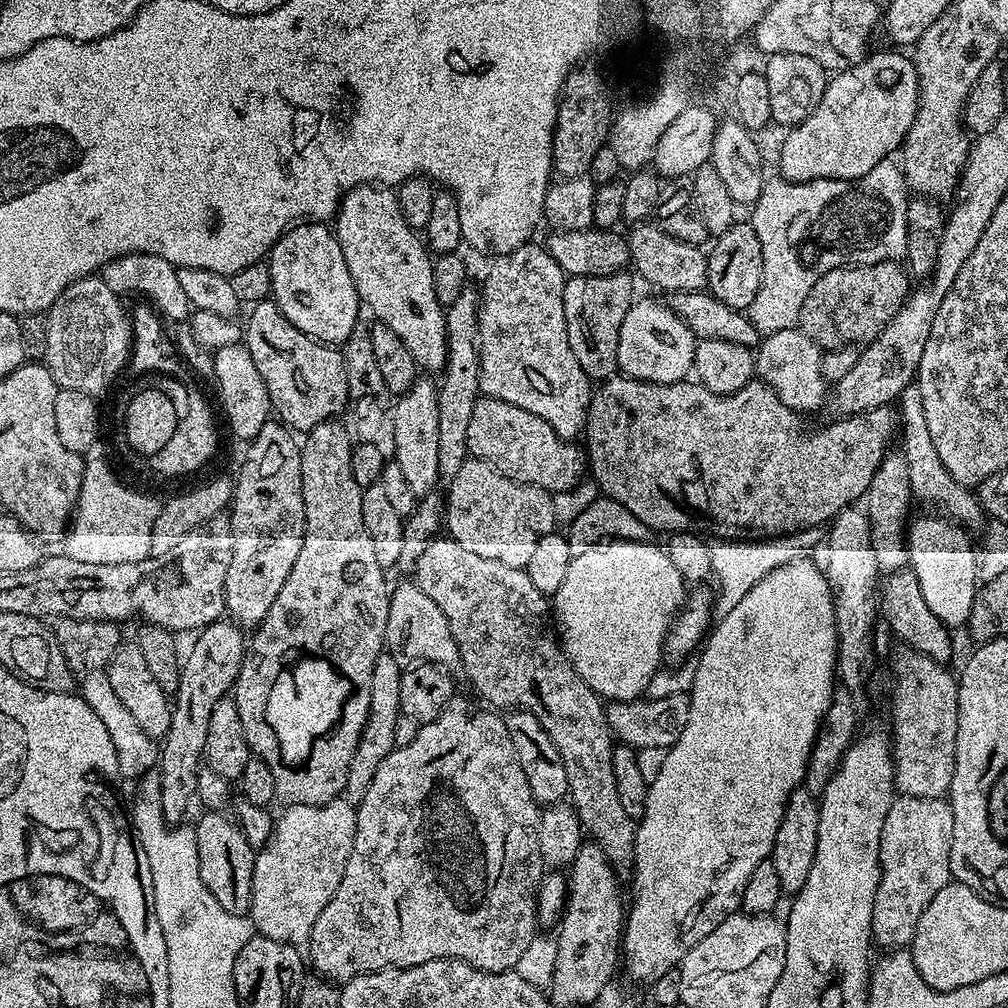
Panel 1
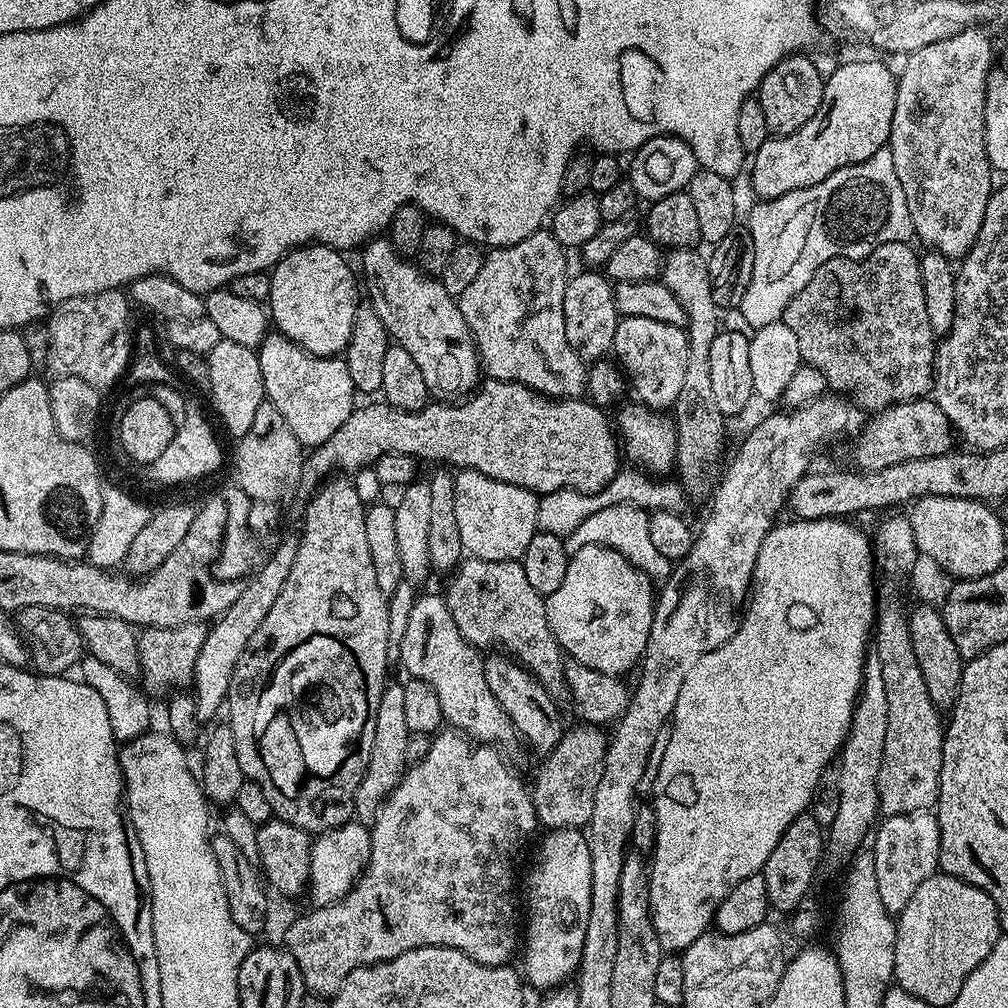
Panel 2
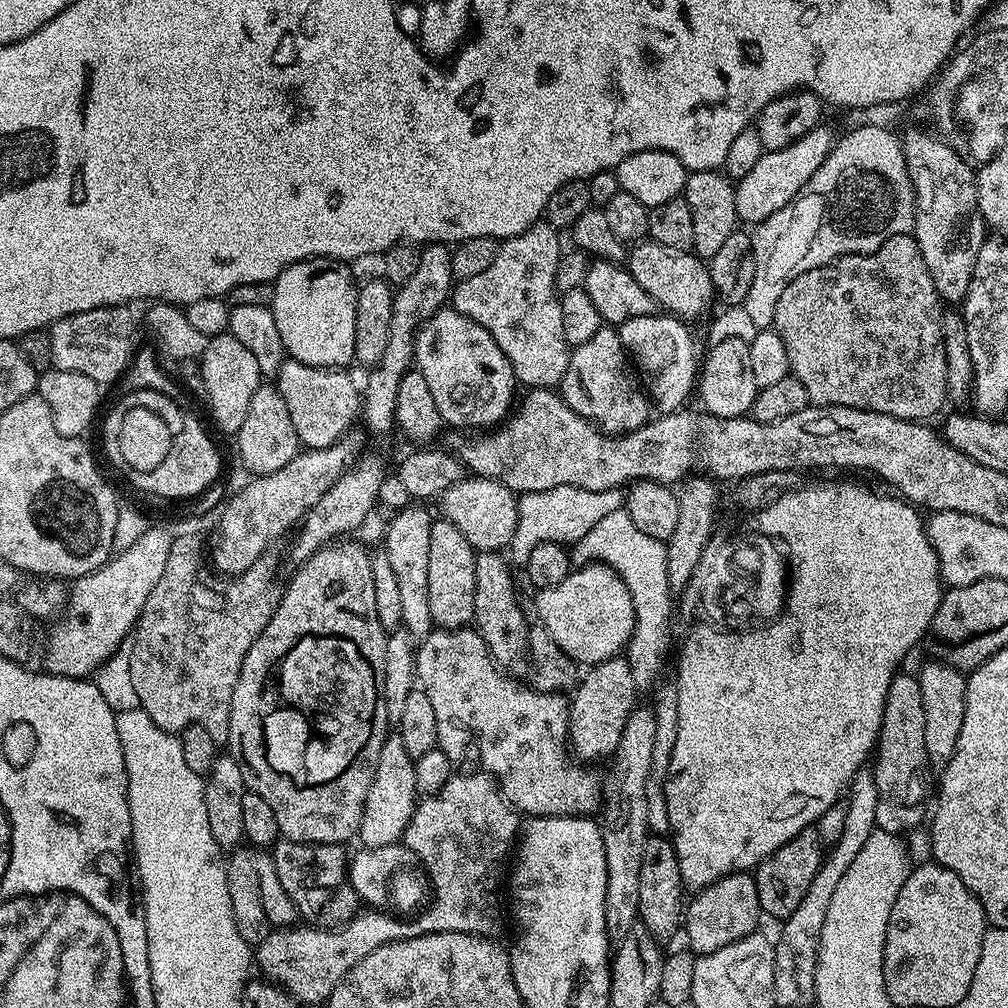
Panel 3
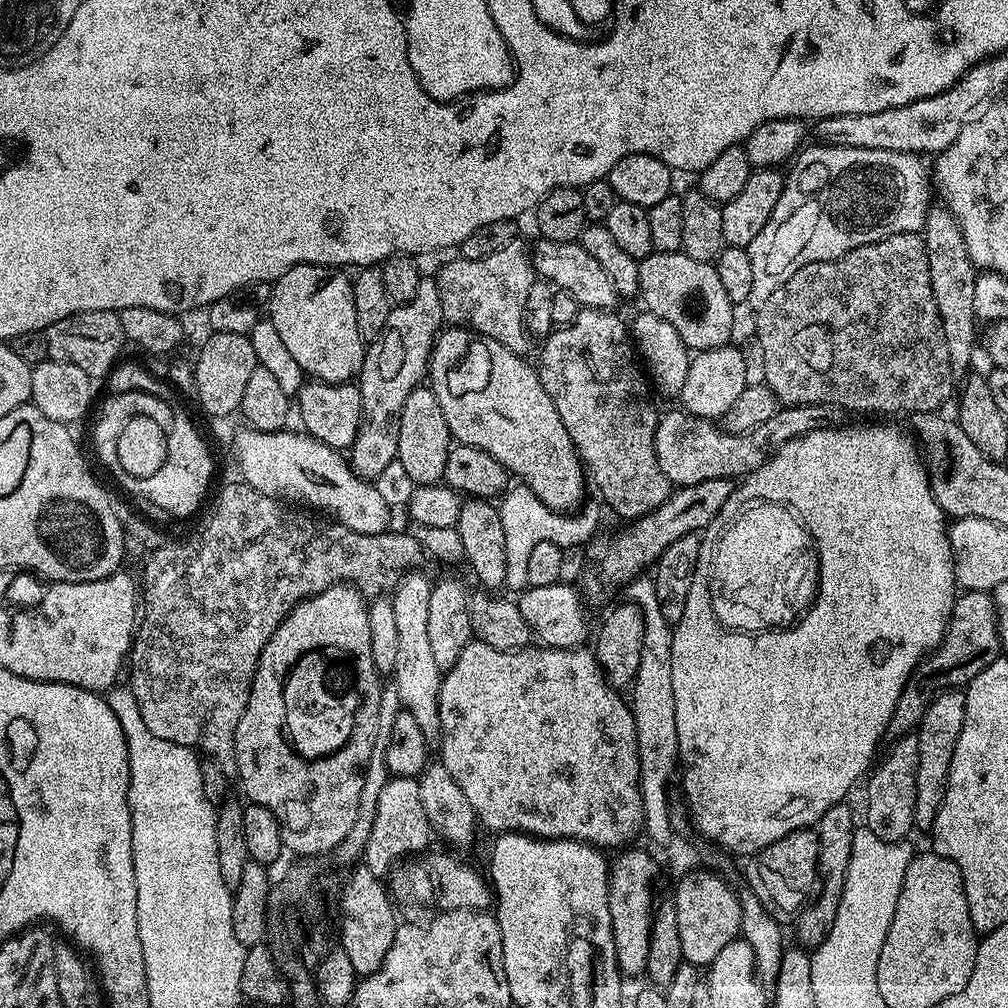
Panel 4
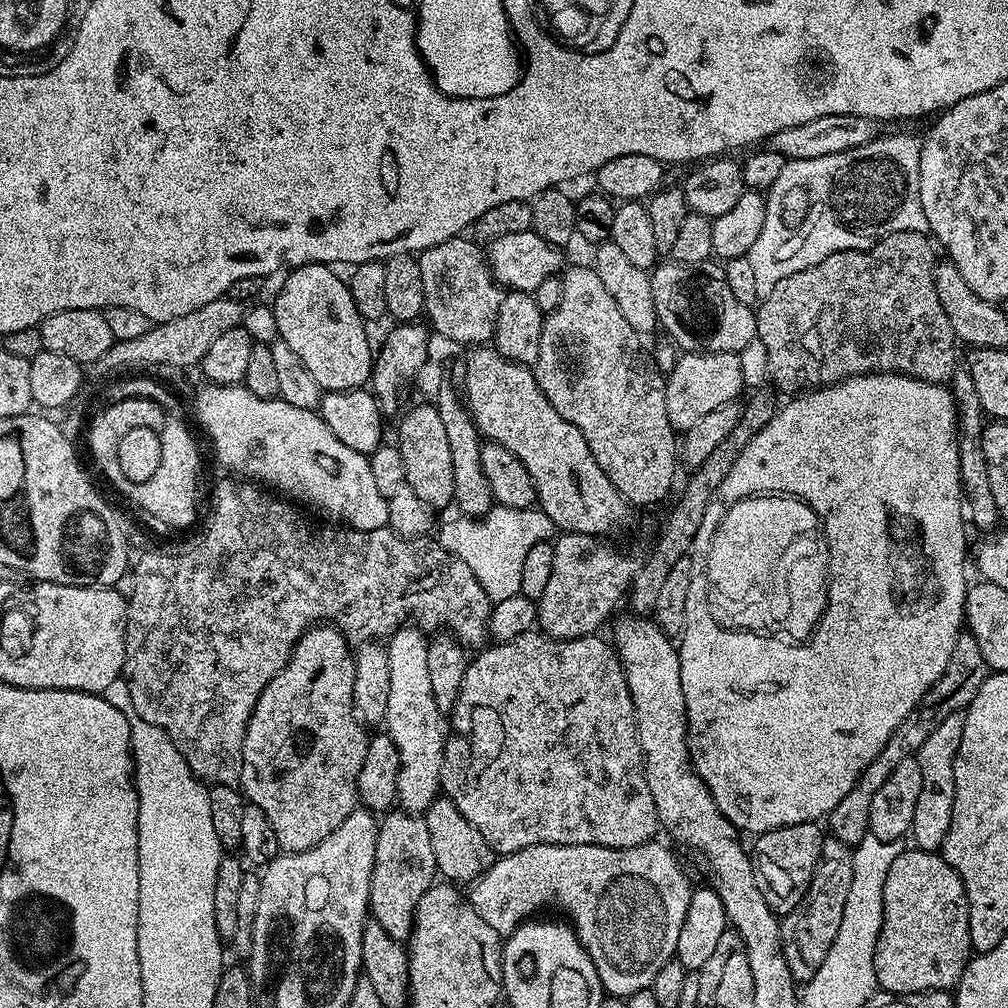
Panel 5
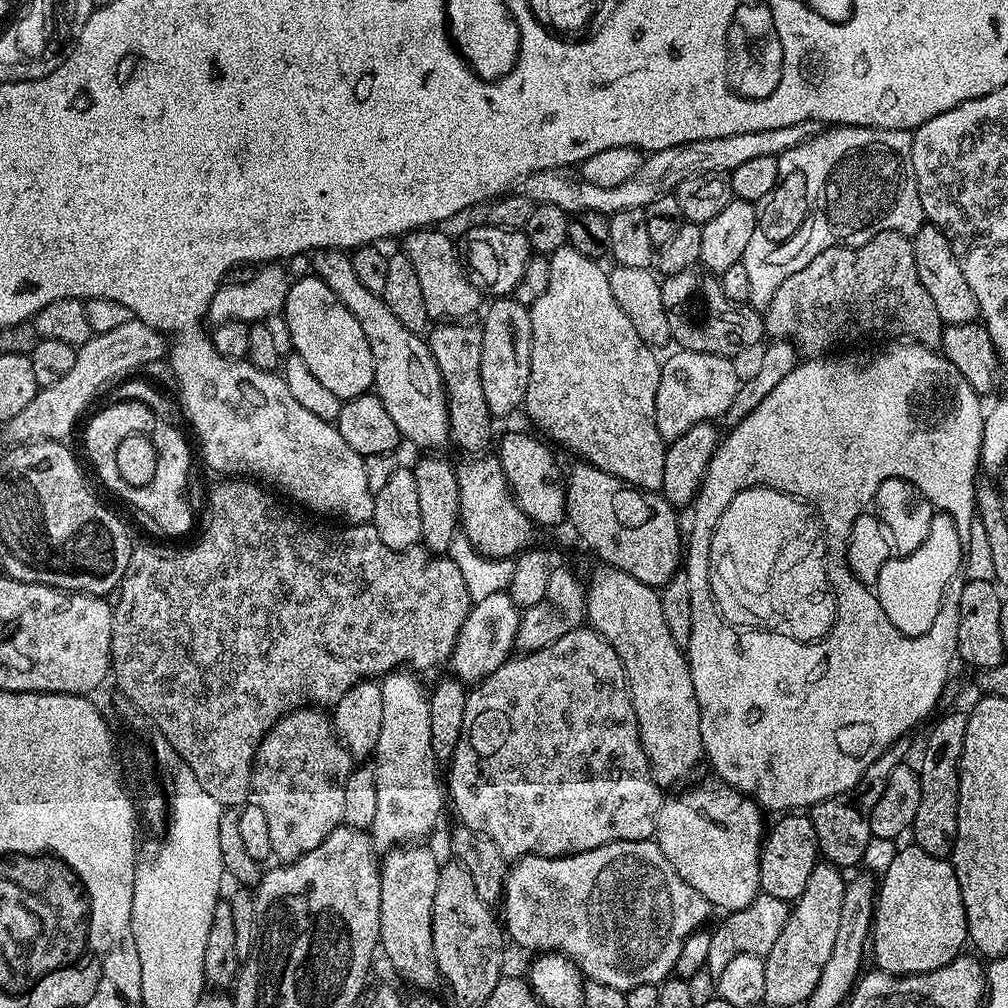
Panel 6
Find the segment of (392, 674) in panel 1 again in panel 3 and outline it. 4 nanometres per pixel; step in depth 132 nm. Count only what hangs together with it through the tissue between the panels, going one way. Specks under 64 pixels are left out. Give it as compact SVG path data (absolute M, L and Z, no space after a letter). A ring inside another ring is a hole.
M389 734L384 738L384 745L378 754L378 766L374 770L370 790L366 794L358 833L358 840L361 840L359 843L365 848L401 843L417 803L416 761L413 756L406 754L399 734Z

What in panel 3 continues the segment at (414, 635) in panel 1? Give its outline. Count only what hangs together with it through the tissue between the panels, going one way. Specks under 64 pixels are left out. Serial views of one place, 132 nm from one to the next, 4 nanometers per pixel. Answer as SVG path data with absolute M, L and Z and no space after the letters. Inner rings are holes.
M475 627L467 628L436 628L429 636L423 637L415 649L415 679L419 687L430 698L430 703L434 709L436 721L438 721L438 747L445 752L453 762L460 760L472 760L477 756L480 759L479 767L487 772L493 780L500 786L505 800L517 813L525 817L530 816L583 816L592 814L592 811L599 809L602 804L602 780L598 775L591 772L591 767L577 762L570 755L570 745L568 743L568 706L569 701L563 695L554 692L537 692L535 687L523 688L523 683L517 682L513 677L501 672L498 665L492 661L490 650L486 642L480 637Z

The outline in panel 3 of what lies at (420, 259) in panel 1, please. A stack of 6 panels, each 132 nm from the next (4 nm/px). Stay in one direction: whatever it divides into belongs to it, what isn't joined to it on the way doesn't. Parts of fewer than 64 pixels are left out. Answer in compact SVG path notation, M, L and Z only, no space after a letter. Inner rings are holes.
M451 306L441 308L421 324L416 333L414 364L430 386L430 395L438 405L441 421L445 425L453 424L453 429L488 430L500 424L513 411L518 381L506 354L502 354L496 339L482 326L478 326L478 322L466 318Z

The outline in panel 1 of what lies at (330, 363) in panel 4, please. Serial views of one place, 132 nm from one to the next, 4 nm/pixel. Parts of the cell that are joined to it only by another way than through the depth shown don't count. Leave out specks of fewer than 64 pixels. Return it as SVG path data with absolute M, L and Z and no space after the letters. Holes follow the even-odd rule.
M300 222L289 227L268 253L266 263L272 279L271 299L302 334L329 346L343 345L350 338L350 330L361 319L362 305L354 278L346 270L342 246L327 223Z

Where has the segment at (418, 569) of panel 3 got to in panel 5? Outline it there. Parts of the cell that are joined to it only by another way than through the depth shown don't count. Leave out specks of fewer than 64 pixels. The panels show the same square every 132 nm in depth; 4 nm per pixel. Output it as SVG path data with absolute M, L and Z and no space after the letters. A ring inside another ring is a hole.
M405 626L396 631L386 642L390 662L390 702L386 735L398 746L398 794L401 809L413 814L423 814L430 802L441 795L440 775L444 765L446 716L438 710L430 686L430 673L426 667L428 640L425 633L415 626Z

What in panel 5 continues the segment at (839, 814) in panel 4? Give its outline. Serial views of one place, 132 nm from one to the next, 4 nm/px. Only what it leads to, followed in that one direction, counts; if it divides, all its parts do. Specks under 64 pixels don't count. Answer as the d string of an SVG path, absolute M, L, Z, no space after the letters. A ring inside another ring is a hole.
M825 839L820 851L818 875L812 887L797 908L780 921L786 966L790 966L790 974L797 982L806 982L818 974L818 966L822 966L834 938L838 938L842 910L846 910L846 897L850 894L850 878L854 878L852 848L834 839Z

